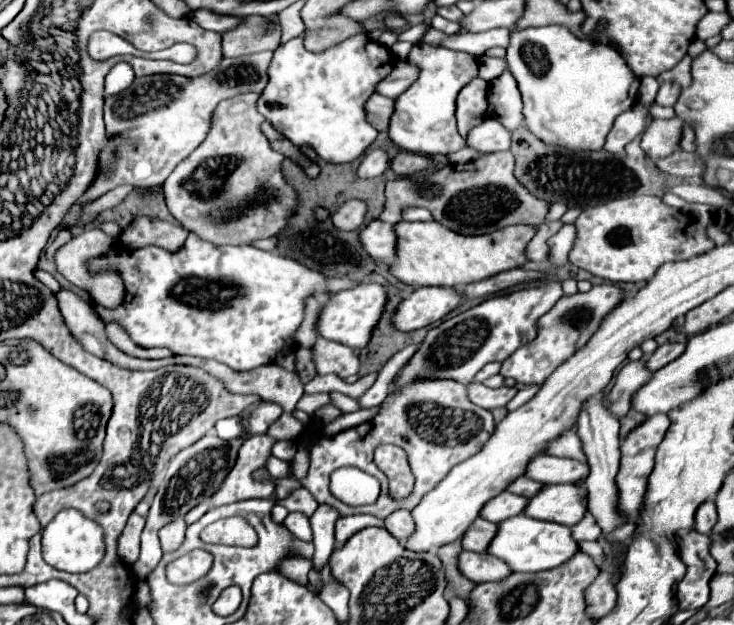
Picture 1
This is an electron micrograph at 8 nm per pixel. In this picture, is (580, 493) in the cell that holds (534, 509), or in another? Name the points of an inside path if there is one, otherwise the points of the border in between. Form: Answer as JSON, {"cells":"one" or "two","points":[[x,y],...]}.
{"cells":"one","points":[[557,506]]}

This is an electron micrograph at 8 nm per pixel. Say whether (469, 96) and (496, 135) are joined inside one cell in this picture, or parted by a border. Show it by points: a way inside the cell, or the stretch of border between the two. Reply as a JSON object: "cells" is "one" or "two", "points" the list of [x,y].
{"cells":"two","points":[[465,139],[467,137],[467,134],[475,126],[478,126],[481,122],[483,122],[483,120],[486,120],[486,117],[488,115]]}

